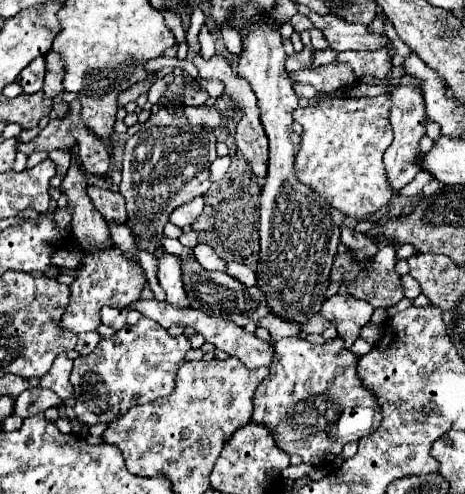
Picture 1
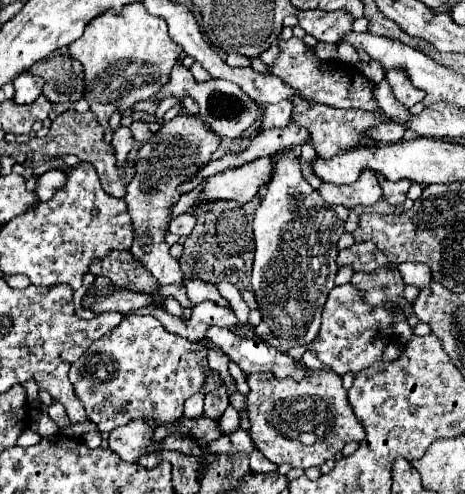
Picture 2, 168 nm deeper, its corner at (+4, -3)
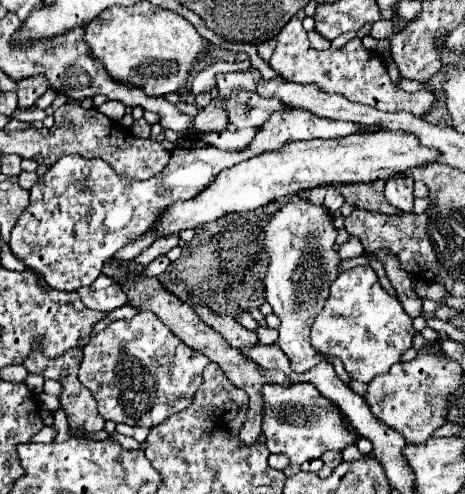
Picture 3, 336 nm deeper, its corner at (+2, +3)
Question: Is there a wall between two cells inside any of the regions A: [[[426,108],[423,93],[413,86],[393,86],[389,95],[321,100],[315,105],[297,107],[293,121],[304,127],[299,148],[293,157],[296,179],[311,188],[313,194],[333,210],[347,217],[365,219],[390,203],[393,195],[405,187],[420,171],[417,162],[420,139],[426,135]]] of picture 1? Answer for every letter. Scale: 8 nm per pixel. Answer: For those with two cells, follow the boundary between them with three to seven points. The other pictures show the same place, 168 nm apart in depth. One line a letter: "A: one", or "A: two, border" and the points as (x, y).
A: two, border (388, 95), (391, 101), (388, 119), (392, 139), (383, 152), (382, 161), (395, 193)

